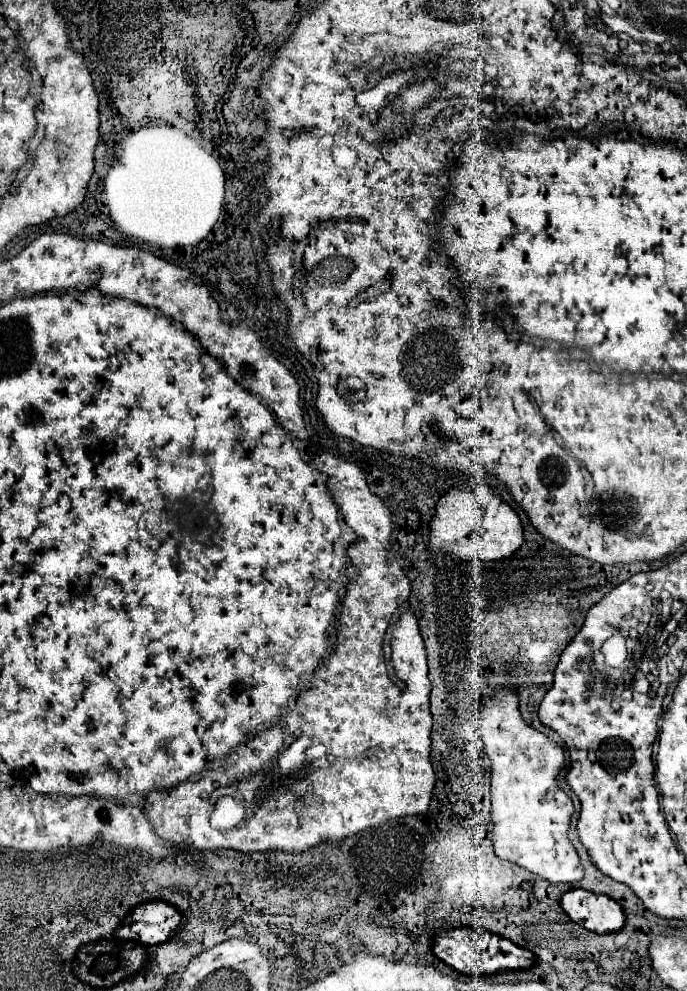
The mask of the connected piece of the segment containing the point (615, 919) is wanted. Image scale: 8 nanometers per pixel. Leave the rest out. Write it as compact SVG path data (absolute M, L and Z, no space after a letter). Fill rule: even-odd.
M572 889L560 899L562 909L570 919L594 933L614 933L624 927L626 913L608 895L598 895L586 889Z

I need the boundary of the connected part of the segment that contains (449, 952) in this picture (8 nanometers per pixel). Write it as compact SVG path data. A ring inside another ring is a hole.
M462 927L452 931L442 931L434 937L434 955L442 959L446 965L456 969L464 975L496 975L502 971L514 971L514 969L530 969L538 963L538 959L528 951L512 941L492 935L490 931L478 929L478 927Z

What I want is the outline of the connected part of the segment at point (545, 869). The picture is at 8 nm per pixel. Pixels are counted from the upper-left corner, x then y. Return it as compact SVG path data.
M498 691L480 703L480 735L492 761L490 815L494 829L490 839L496 857L512 861L548 883L578 883L584 869L568 839L574 805L556 783L556 775L564 769L564 751L520 717L514 691Z

